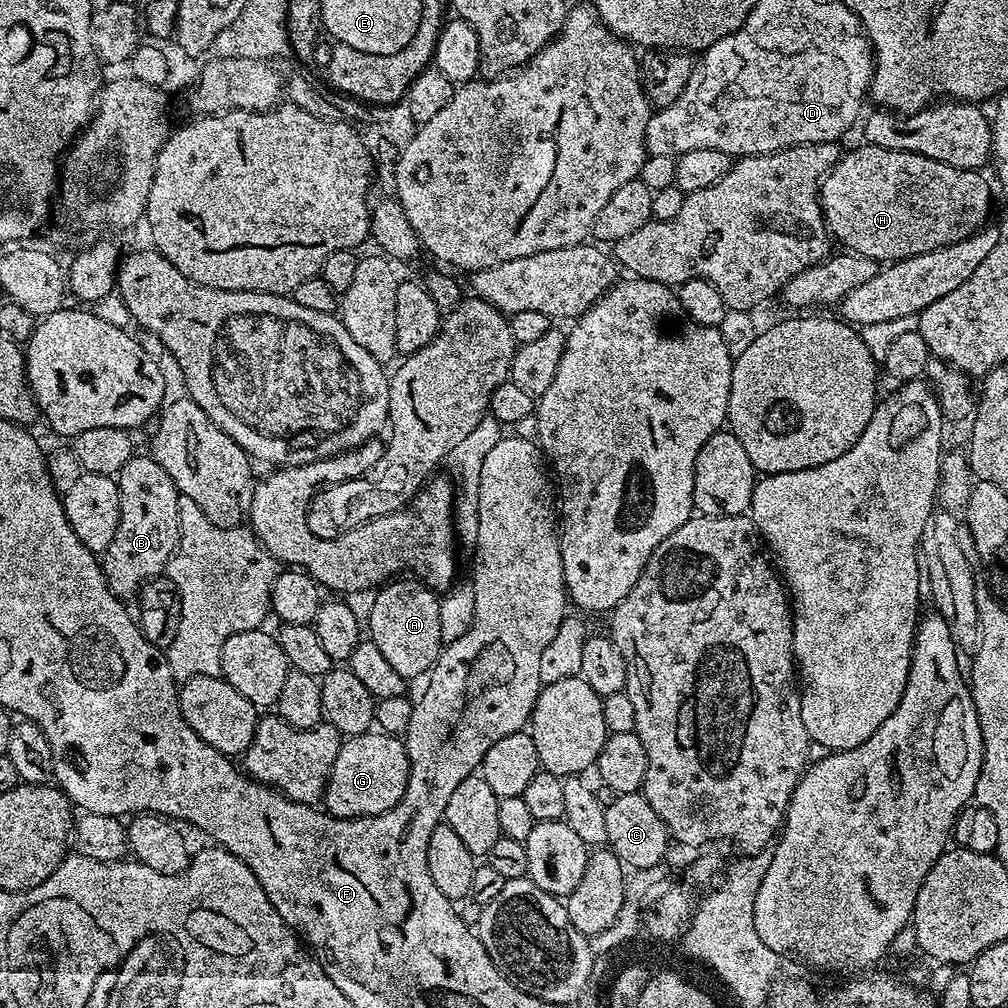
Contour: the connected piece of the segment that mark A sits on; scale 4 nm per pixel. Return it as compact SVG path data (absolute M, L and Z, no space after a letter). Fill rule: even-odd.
M393 579L396 588L388 582L376 592L380 604L374 602L366 628L368 632L376 628L376 637L371 639L371 643L380 640L380 645L375 649L379 651L384 648L383 657L394 666L398 674L405 678L420 678L425 675L420 668L424 669L428 660L435 663L432 656L438 659L442 651L442 648L436 645L436 620L442 616L442 600L435 591L428 596L432 589L419 579L408 579L412 580Z

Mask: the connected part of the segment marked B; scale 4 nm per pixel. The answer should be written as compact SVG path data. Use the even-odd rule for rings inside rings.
M134 454L118 474L120 521L114 542L102 554L102 567L108 589L121 598L135 597L147 580L165 571L180 543L179 490L170 474L154 462L151 455Z

